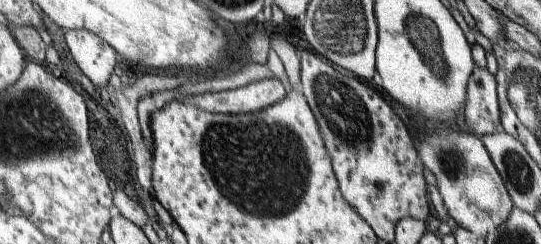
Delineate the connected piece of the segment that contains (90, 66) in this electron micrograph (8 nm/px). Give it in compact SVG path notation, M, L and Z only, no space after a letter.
M68 29L65 31L65 40L83 74L99 88L107 86L117 66L118 52L114 47L87 29Z

